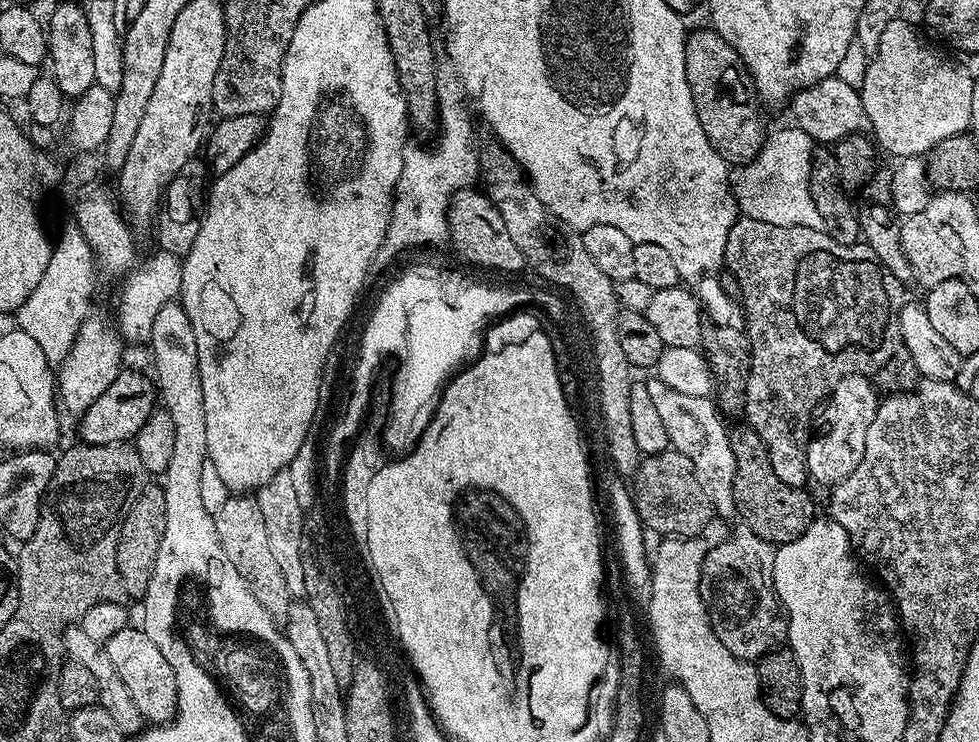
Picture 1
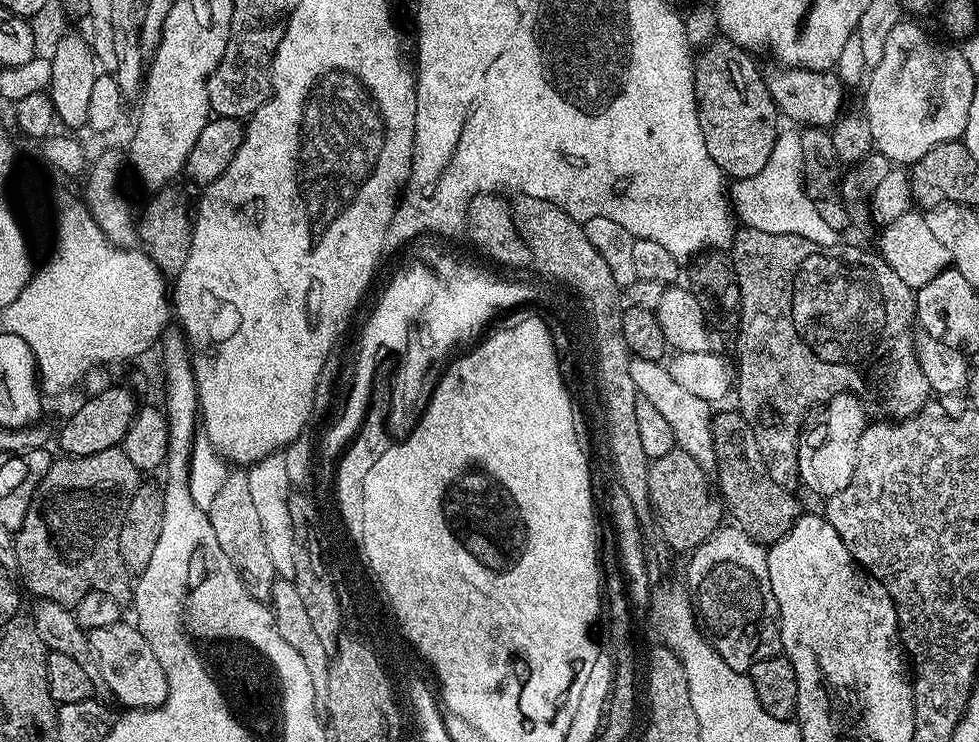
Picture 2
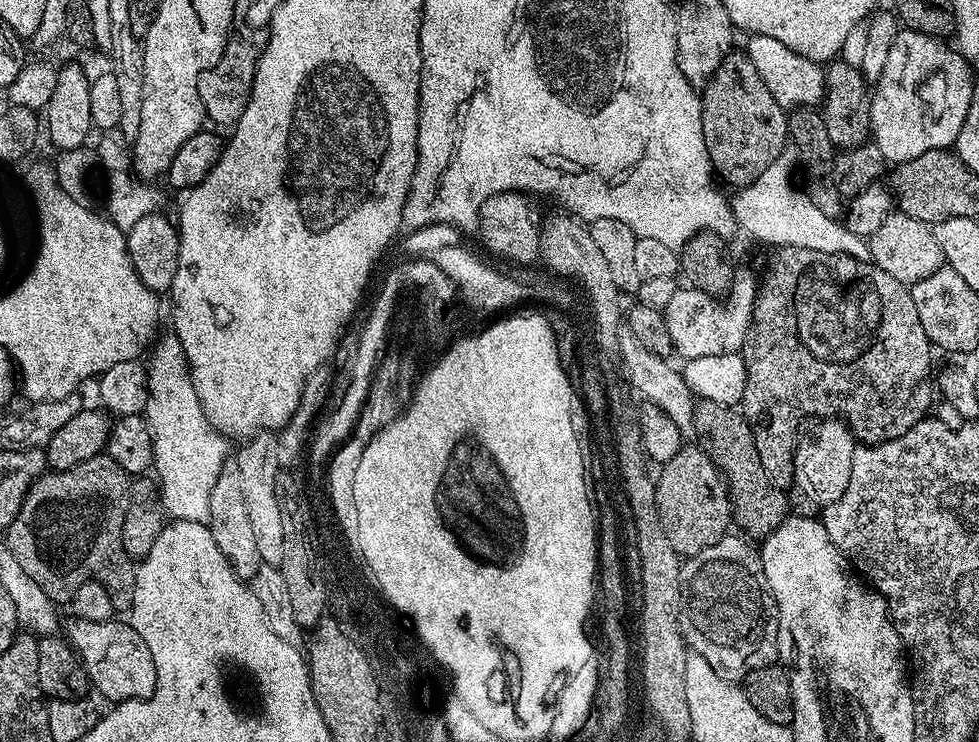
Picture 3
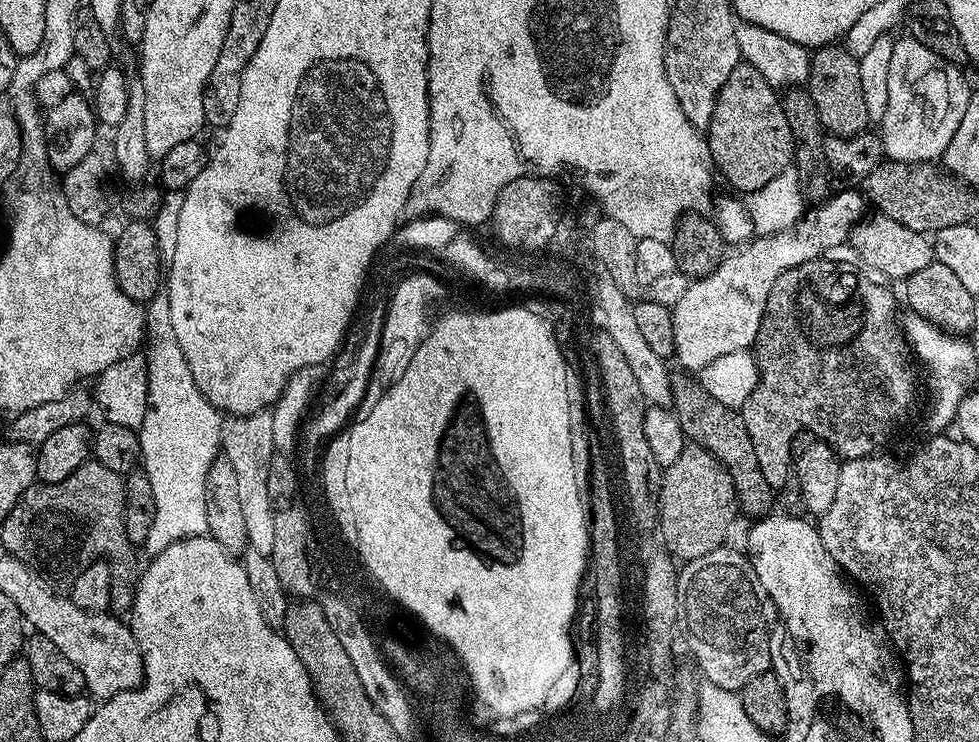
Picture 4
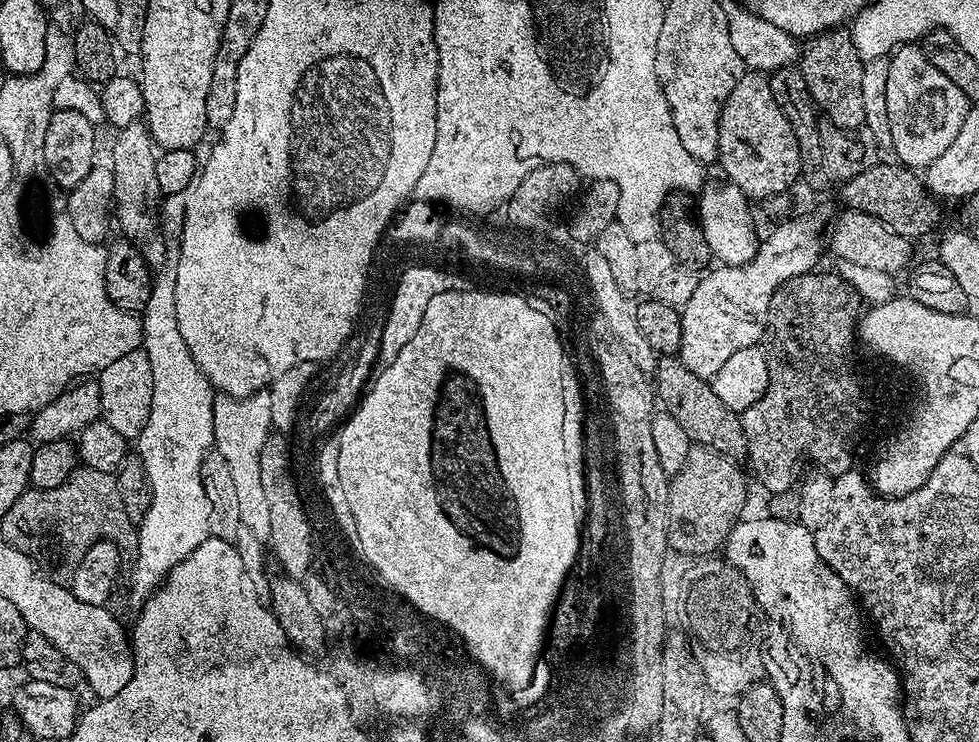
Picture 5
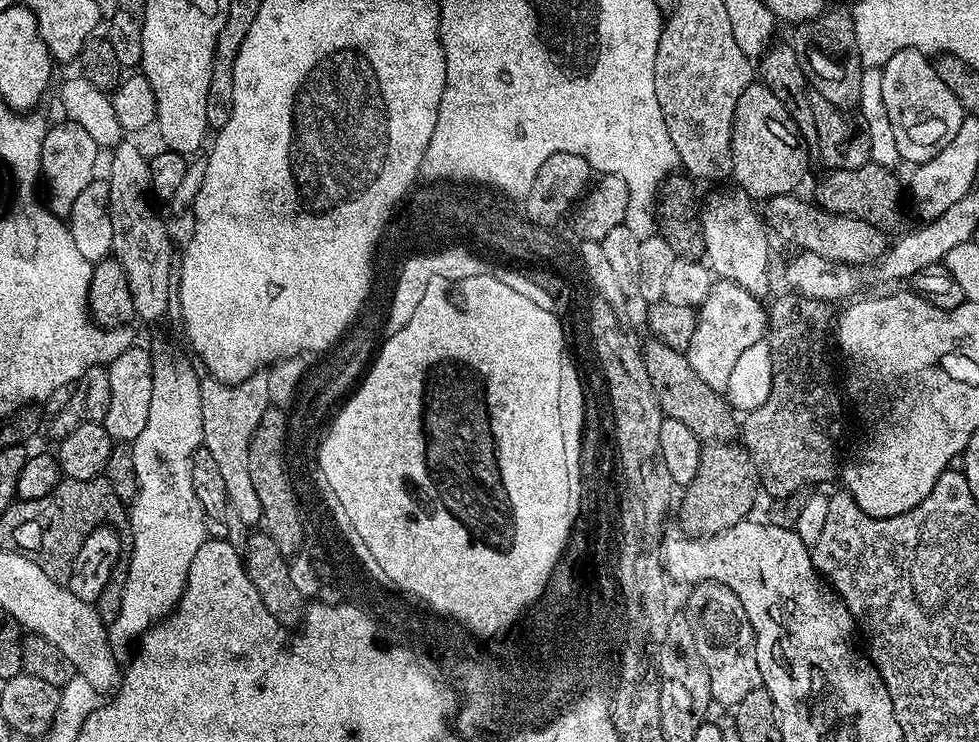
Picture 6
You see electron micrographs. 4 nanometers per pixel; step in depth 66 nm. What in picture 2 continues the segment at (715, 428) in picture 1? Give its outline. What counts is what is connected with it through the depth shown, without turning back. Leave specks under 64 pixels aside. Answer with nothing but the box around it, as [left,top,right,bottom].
[630,359,716,474]

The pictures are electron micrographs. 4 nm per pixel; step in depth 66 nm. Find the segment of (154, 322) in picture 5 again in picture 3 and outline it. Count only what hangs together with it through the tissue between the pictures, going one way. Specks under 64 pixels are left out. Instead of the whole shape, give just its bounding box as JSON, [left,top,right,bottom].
[142,334,230,522]

